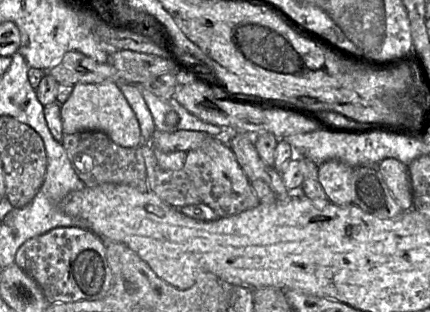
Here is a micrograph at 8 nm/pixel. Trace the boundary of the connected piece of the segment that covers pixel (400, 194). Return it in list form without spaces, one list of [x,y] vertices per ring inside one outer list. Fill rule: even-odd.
[[[394,158],[384,159],[377,165],[402,210],[411,210],[413,208],[413,195],[408,165]]]

